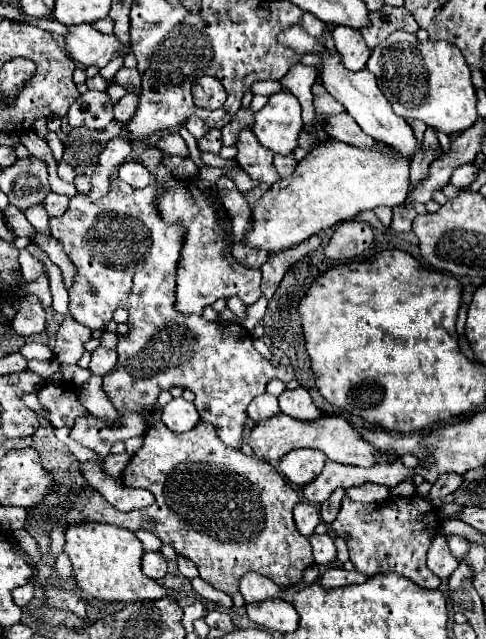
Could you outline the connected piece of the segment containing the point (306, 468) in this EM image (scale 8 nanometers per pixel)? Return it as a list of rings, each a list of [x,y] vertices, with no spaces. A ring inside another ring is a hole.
[[[292,450],[280,460],[280,472],[290,484],[304,486],[312,482],[324,468],[326,454],[320,450]]]

